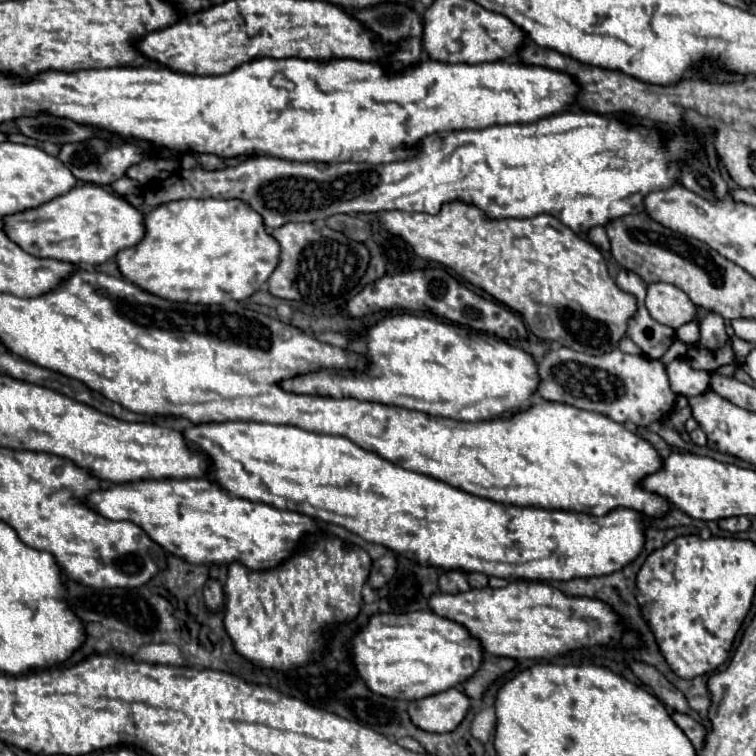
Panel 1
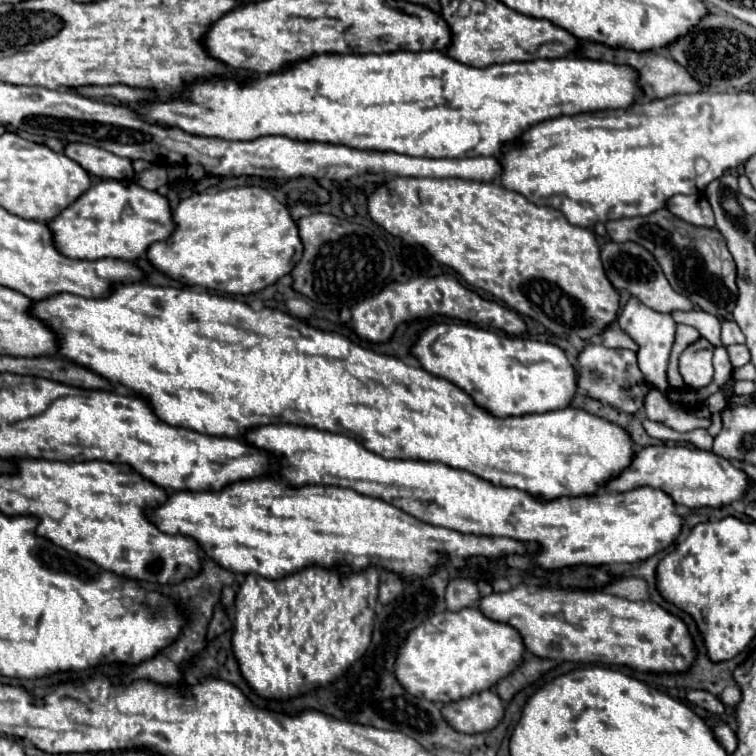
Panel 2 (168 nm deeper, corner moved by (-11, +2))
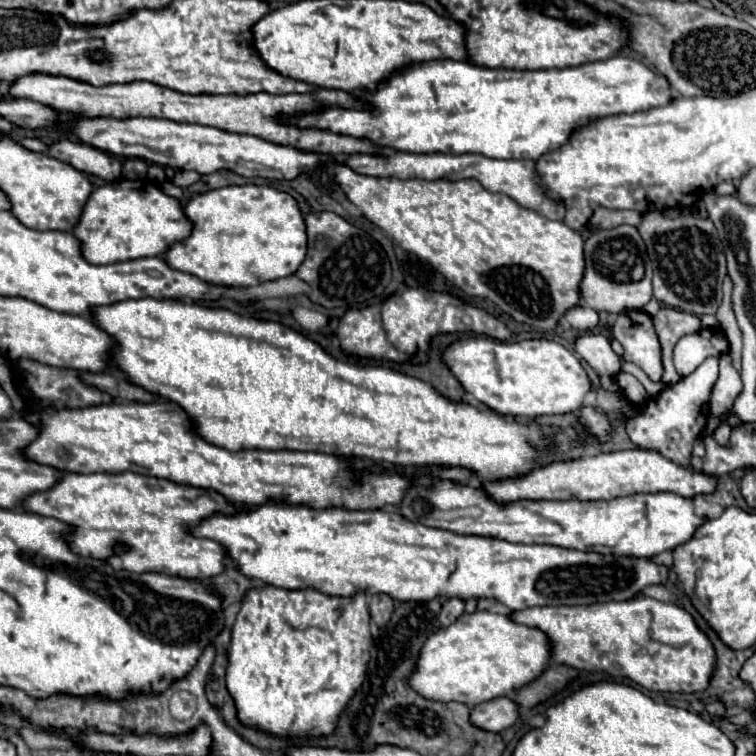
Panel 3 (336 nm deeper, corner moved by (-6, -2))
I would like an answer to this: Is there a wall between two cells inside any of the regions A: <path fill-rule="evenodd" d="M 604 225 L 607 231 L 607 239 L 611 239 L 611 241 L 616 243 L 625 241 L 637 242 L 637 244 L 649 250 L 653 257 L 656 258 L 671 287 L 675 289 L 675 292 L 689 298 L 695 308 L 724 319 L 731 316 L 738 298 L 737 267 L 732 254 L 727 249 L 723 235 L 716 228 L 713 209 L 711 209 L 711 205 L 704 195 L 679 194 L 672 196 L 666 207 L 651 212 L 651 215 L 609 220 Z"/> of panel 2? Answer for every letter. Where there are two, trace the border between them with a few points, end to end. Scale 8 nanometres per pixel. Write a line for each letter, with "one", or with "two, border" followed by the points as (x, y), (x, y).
A: two, border (666, 207), (680, 219), (695, 226), (715, 227)

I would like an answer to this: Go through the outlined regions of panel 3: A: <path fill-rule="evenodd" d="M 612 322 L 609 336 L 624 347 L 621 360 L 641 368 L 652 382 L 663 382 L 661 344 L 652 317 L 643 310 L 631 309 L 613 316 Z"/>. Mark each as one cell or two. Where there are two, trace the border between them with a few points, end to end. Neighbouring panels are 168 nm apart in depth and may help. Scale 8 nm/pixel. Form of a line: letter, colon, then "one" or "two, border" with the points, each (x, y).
A: one

